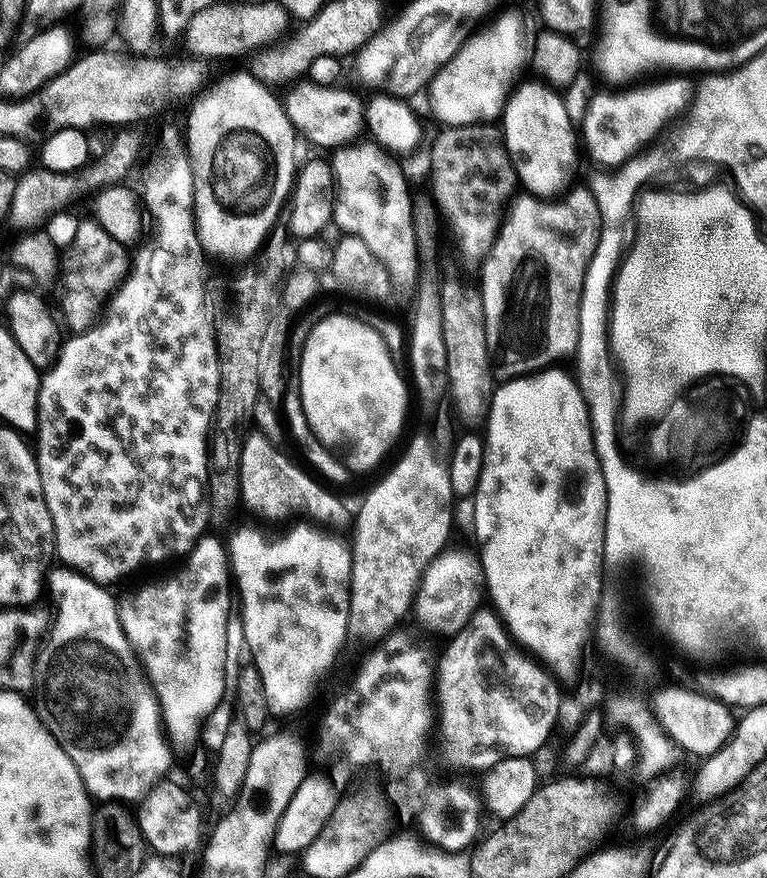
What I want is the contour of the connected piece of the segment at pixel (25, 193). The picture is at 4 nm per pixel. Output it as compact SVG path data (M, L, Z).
M125 126L121 127L116 137L112 140L112 145L104 152L101 160L93 159L85 168L80 168L77 172L49 172L47 170L29 171L21 175L16 180L16 189L12 205L8 211L8 220L10 224L18 228L17 230L36 230L47 224L50 217L56 212L61 211L62 207L78 196L95 194L102 188L113 184L119 184L127 181L128 171L136 164L136 159L140 156L140 147L144 140L140 137L139 127Z

